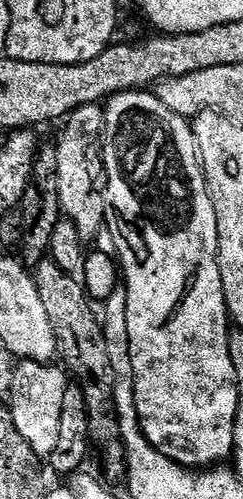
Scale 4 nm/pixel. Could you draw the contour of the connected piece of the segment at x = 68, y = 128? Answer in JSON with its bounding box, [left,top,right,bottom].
[55,104,107,243]

